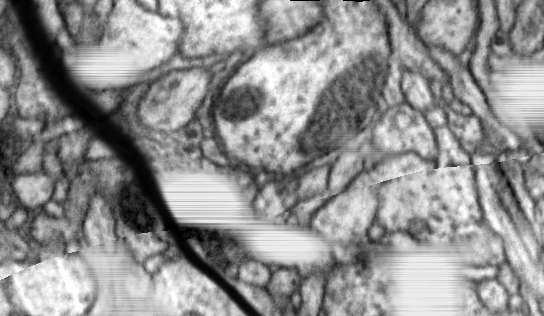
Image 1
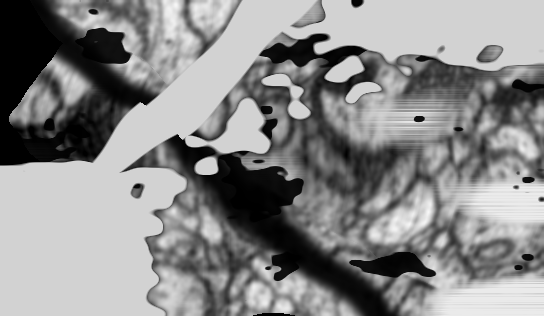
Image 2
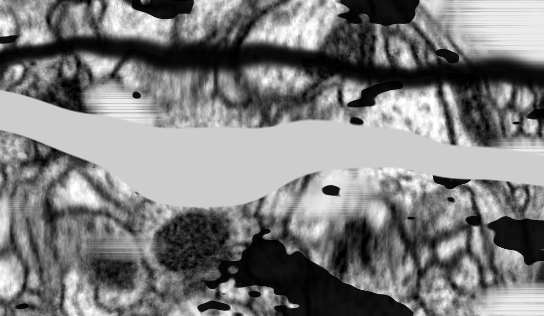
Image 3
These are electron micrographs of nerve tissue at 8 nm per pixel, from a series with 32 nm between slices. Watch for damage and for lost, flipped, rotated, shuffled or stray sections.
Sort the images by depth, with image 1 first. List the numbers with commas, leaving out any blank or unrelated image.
1, 3, 2

